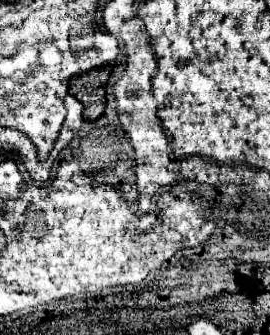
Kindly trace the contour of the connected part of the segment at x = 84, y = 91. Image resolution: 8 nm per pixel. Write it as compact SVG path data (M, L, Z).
M114 65L98 67L84 75L76 75L70 79L68 93L74 95L84 105L84 117L88 121L98 119L106 109L106 83L110 79Z

